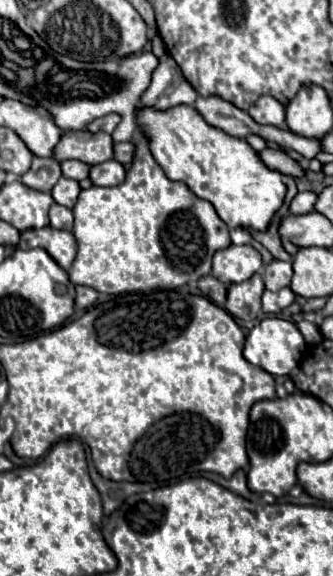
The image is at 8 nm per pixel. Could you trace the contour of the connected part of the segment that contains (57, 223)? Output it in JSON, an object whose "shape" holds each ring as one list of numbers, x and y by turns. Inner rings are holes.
{"shape":[[53,203,49,209,49,219,51,219,53,229,65,229,65,231,73,229,73,211,67,207]]}

